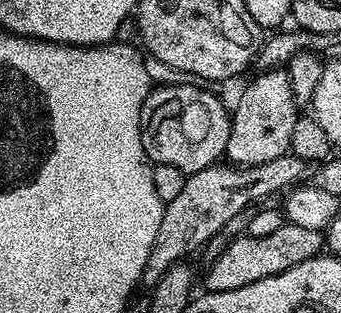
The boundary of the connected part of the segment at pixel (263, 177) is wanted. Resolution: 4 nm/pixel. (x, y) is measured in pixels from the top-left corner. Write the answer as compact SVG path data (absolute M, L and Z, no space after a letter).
M287 152L258 166L214 164L188 175L183 184L183 192L179 192L175 200L164 203L159 236L155 236L151 256L147 256L141 282L152 288L170 268L185 260L192 250L197 250L204 242L211 241L217 233L221 234L231 216L238 215L248 205L260 203L261 198L268 194L280 195L298 183L305 170L307 163Z

